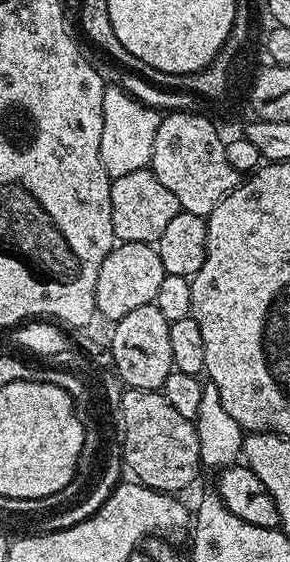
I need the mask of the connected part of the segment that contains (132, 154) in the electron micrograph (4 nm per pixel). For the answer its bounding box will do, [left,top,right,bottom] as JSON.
[100,84,163,179]

